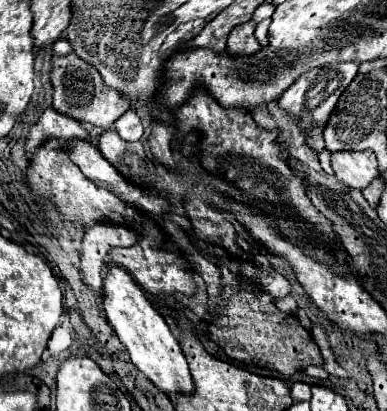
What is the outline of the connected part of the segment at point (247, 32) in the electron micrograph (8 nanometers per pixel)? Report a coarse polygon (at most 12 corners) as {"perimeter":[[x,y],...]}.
{"perimeter":[[254,20],[236,26],[228,38],[230,56],[252,56],[260,44]]}

